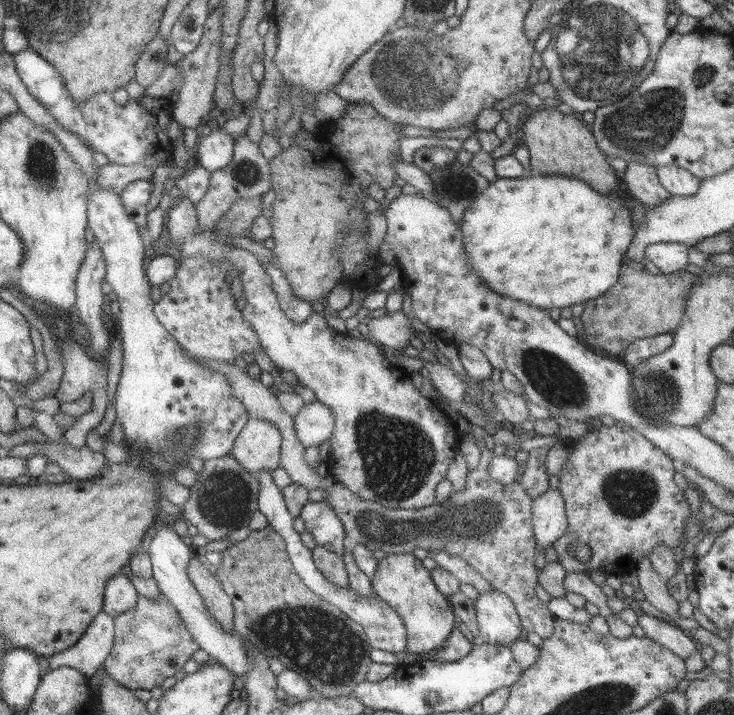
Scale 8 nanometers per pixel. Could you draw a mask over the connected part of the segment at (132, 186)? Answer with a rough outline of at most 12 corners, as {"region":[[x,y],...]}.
{"region":[[141,179],[119,194],[125,213],[133,219],[144,246],[152,239],[145,225],[152,186]]}

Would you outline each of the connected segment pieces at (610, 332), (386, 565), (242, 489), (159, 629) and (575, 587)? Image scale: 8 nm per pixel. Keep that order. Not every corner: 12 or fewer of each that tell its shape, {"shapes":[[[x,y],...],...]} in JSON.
{"shapes":[[[624,257],[583,303],[579,340],[616,357],[675,332],[697,275],[653,276]],[[386,553],[372,589],[431,656],[457,618],[418,553]],[[231,453],[204,460],[180,513],[209,542],[246,527],[260,484]],[[163,593],[114,618],[103,673],[149,691],[197,649]],[[565,572],[565,592],[574,592],[611,615],[607,597],[589,576]]]}

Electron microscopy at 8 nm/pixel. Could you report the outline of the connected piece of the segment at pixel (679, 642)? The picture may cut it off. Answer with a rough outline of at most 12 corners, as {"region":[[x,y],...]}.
{"region":[[636,615],[647,638],[679,658],[699,651],[695,640],[672,622]]}

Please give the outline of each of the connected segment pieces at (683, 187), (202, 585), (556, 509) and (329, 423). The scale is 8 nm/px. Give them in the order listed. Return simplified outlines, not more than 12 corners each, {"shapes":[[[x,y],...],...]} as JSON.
{"shapes":[[[675,164],[658,166],[659,184],[670,195],[697,193],[700,179]],[[192,554],[186,573],[207,612],[227,634],[233,605],[213,569]],[[559,489],[532,499],[535,548],[545,550],[567,531]],[[315,400],[293,420],[306,449],[331,436],[335,416]]]}

